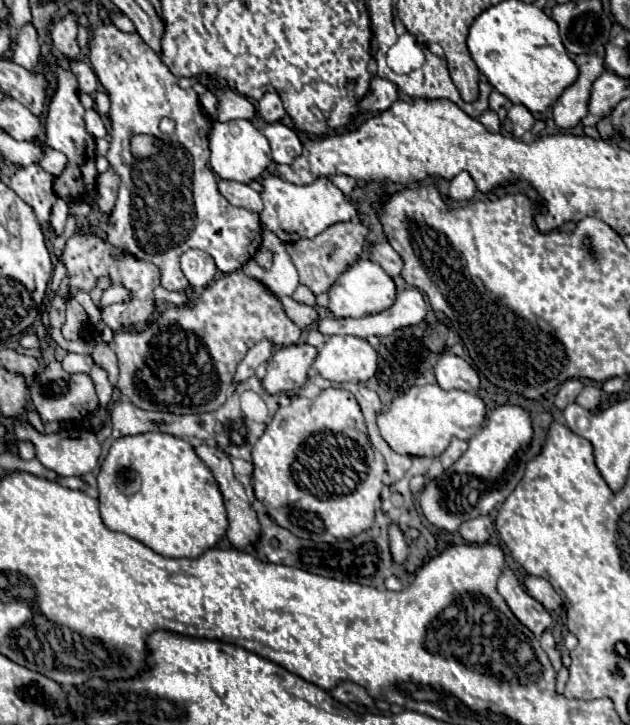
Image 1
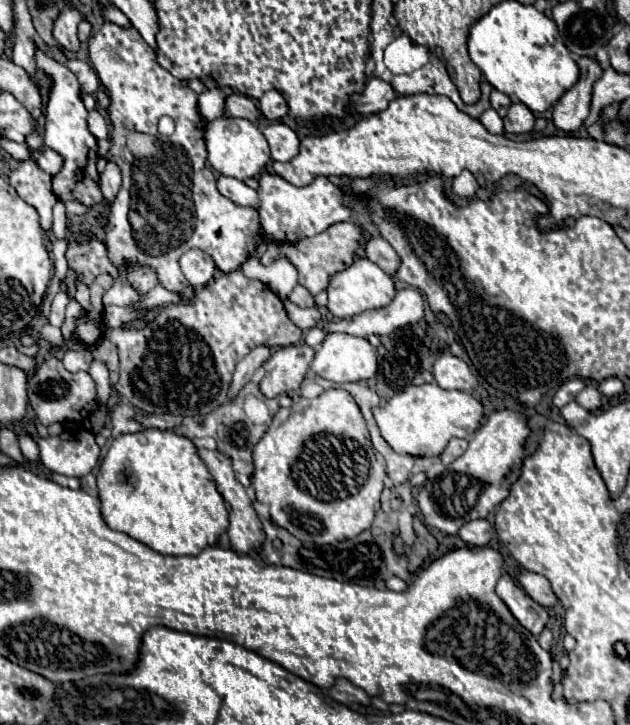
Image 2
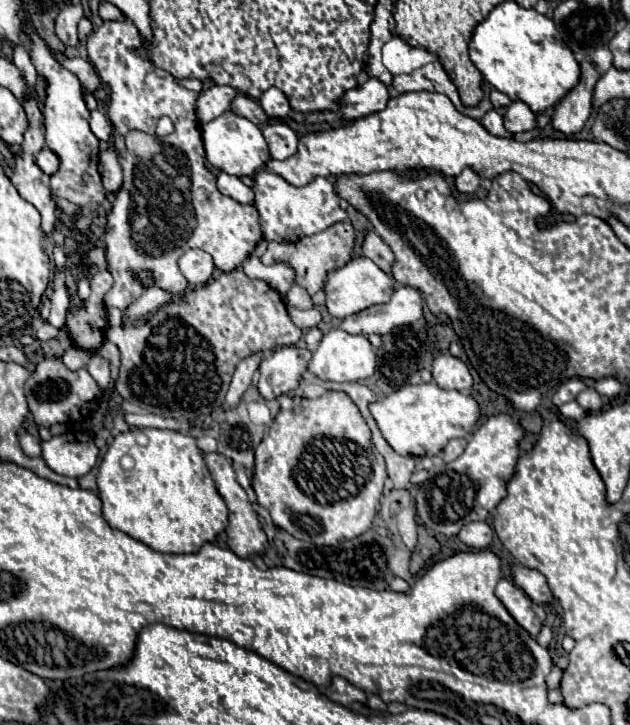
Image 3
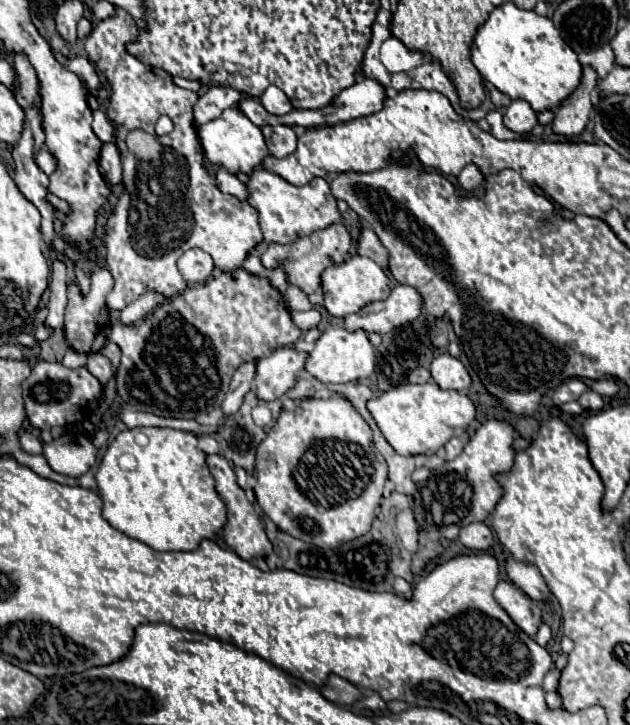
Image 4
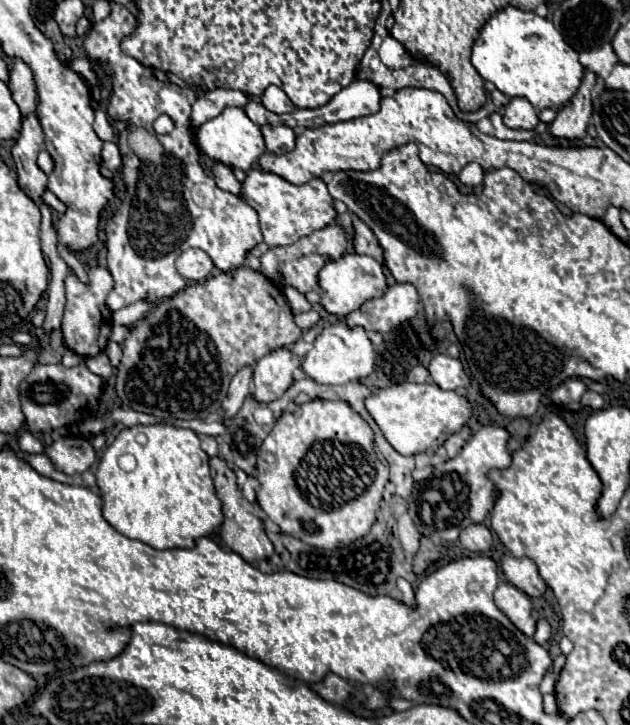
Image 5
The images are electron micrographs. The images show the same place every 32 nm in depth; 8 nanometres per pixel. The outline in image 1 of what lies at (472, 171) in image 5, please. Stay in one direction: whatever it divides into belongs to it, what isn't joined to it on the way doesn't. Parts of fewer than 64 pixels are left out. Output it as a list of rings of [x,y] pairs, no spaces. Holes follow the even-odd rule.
[[[460,172],[450,182],[450,196],[454,200],[470,200],[476,194],[476,184],[468,172]]]

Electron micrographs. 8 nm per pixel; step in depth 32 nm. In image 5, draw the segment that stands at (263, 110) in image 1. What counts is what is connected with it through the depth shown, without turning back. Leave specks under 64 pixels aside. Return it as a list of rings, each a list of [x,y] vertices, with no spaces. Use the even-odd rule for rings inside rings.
[[[268,86],[262,94],[262,104],[270,110],[270,112],[276,112],[276,114],[286,114],[286,112],[292,112],[296,110],[296,106],[292,104],[292,100],[286,96],[286,92],[278,86]]]

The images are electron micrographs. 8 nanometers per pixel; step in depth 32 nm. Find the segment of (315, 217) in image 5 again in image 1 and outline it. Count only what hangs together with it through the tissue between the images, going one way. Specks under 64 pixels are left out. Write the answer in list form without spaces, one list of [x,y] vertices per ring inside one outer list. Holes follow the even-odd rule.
[[[264,174],[260,182],[264,186],[264,190],[260,192],[260,198],[264,204],[260,212],[260,222],[266,230],[274,232],[284,242],[314,238],[328,226],[336,222],[348,222],[356,216],[356,206],[328,178],[318,178],[306,186],[296,186],[280,176]]]

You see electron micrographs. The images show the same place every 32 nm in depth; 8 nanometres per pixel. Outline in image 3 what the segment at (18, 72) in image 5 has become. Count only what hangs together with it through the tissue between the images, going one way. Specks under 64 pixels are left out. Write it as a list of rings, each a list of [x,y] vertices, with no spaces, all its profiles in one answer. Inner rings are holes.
[[[18,46],[14,50],[14,56],[12,56],[12,62],[16,68],[20,68],[22,76],[24,76],[24,82],[28,84],[28,92],[32,92],[32,96],[36,94],[36,80],[38,80],[38,74],[36,74],[36,68],[28,56],[28,48],[24,46]]]

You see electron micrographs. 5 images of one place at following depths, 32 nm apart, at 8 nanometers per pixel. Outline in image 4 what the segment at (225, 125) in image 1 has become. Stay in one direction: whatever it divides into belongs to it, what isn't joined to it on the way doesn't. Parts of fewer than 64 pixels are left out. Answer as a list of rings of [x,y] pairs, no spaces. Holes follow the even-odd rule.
[[[228,108],[218,118],[202,124],[198,128],[198,140],[204,150],[204,156],[212,164],[224,166],[232,174],[236,174],[236,172],[250,174],[262,162],[262,158],[268,156],[268,148],[266,148],[260,128],[256,124],[252,124],[238,108]]]

